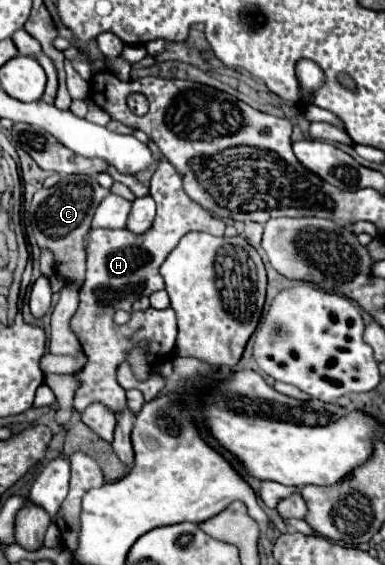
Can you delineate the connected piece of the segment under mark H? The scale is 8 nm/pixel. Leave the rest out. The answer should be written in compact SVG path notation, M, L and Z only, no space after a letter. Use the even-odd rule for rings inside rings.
M163 159L151 179L151 197L157 203L157 215L151 231L135 235L127 229L93 229L89 233L87 275L83 287L79 289L79 307L71 317L71 329L75 331L83 353L87 355L87 367L79 375L83 385L75 393L75 411L79 415L91 403L103 403L113 413L127 409L127 397L125 389L117 381L117 369L127 361L127 355L139 343L147 341L145 359L149 365L161 363L175 355L177 319L173 309L156 310L150 307L145 311L134 312L131 311L131 305L141 295L151 295L159 289L165 289L159 267L185 233L207 231L217 237L225 233L225 221L213 217L207 209L193 203L193 199L183 191L183 177L167 159ZM117 309L131 311L131 319L125 325L117 325L113 321L113 313Z

